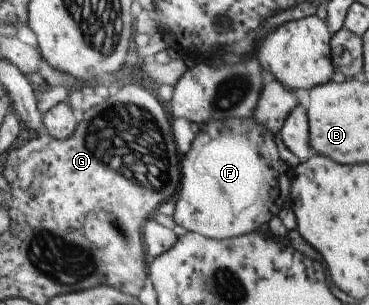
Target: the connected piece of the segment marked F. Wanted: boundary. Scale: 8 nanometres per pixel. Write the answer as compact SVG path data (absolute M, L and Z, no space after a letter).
M254 118L202 123L192 146L183 162L183 188L177 210L173 213L175 223L187 231L195 231L214 239L235 238L259 230L283 208L292 208L294 169L281 158L275 135Z

